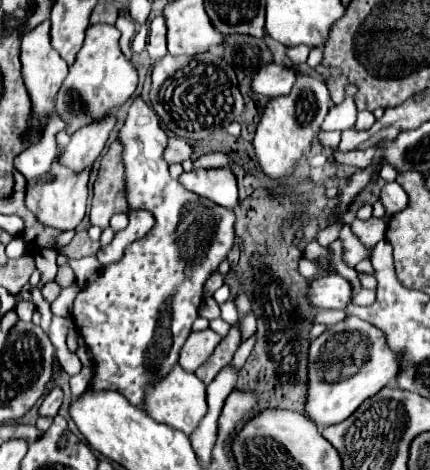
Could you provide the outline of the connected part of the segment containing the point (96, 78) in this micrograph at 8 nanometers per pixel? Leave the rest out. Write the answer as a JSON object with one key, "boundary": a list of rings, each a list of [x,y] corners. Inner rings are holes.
{"boundary":[[[98,23],[88,27],[84,47],[78,53],[76,63],[70,67],[70,73],[64,79],[56,99],[58,113],[64,117],[70,135],[72,131],[76,131],[76,127],[88,123],[88,119],[100,119],[104,111],[124,105],[124,101],[130,99],[130,95],[134,93],[138,85],[138,73],[134,65],[120,51],[118,39],[120,39],[120,31],[114,25]],[[74,99],[80,103],[80,107],[74,107]]]}

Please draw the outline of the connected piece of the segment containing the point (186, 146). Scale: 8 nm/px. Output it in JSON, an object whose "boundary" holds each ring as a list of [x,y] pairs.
{"boundary":[[[170,137],[168,139],[168,145],[164,149],[164,161],[168,165],[184,163],[186,159],[192,159],[192,157],[194,157],[194,147],[188,141],[178,139],[178,137]]]}

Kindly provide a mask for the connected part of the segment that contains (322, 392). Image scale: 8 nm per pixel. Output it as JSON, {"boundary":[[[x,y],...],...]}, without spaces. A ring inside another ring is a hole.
{"boundary":[[[348,315],[346,321],[332,325],[328,331],[324,331],[318,339],[312,341],[310,347],[310,389],[308,389],[308,403],[306,413],[310,419],[318,425],[334,425],[344,419],[348,419],[368,397],[376,395],[382,387],[386,387],[390,381],[394,381],[400,373],[400,353],[392,351],[386,343],[384,333],[374,327],[368,321],[362,321],[354,315]]]}

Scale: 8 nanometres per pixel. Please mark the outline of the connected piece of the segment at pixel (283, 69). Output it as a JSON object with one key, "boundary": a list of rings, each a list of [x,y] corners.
{"boundary":[[[264,65],[252,79],[252,89],[266,97],[280,97],[292,91],[296,83],[296,73],[286,65]]]}

